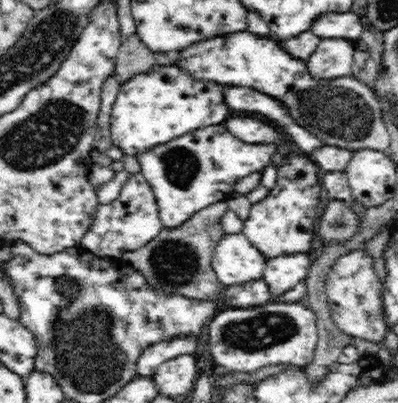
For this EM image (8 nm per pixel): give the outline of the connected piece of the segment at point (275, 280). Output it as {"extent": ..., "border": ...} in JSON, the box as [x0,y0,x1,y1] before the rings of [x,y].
{"extent":[263,253,312,298],"border":[[[307,253],[268,260],[263,281],[269,286],[273,298],[283,298],[291,288],[305,281],[312,261]]]}

